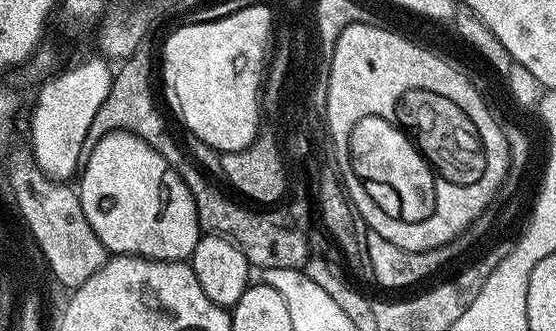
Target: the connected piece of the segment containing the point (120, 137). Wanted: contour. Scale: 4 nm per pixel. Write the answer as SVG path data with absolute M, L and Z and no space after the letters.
M113 130L99 137L93 144L96 145L93 146L92 153L91 148L87 153L78 176L78 203L86 214L86 222L90 222L105 249L112 254L147 256L152 260L187 261L194 246L200 241L202 229L194 198L184 179L168 163L167 158L137 136L135 131Z

